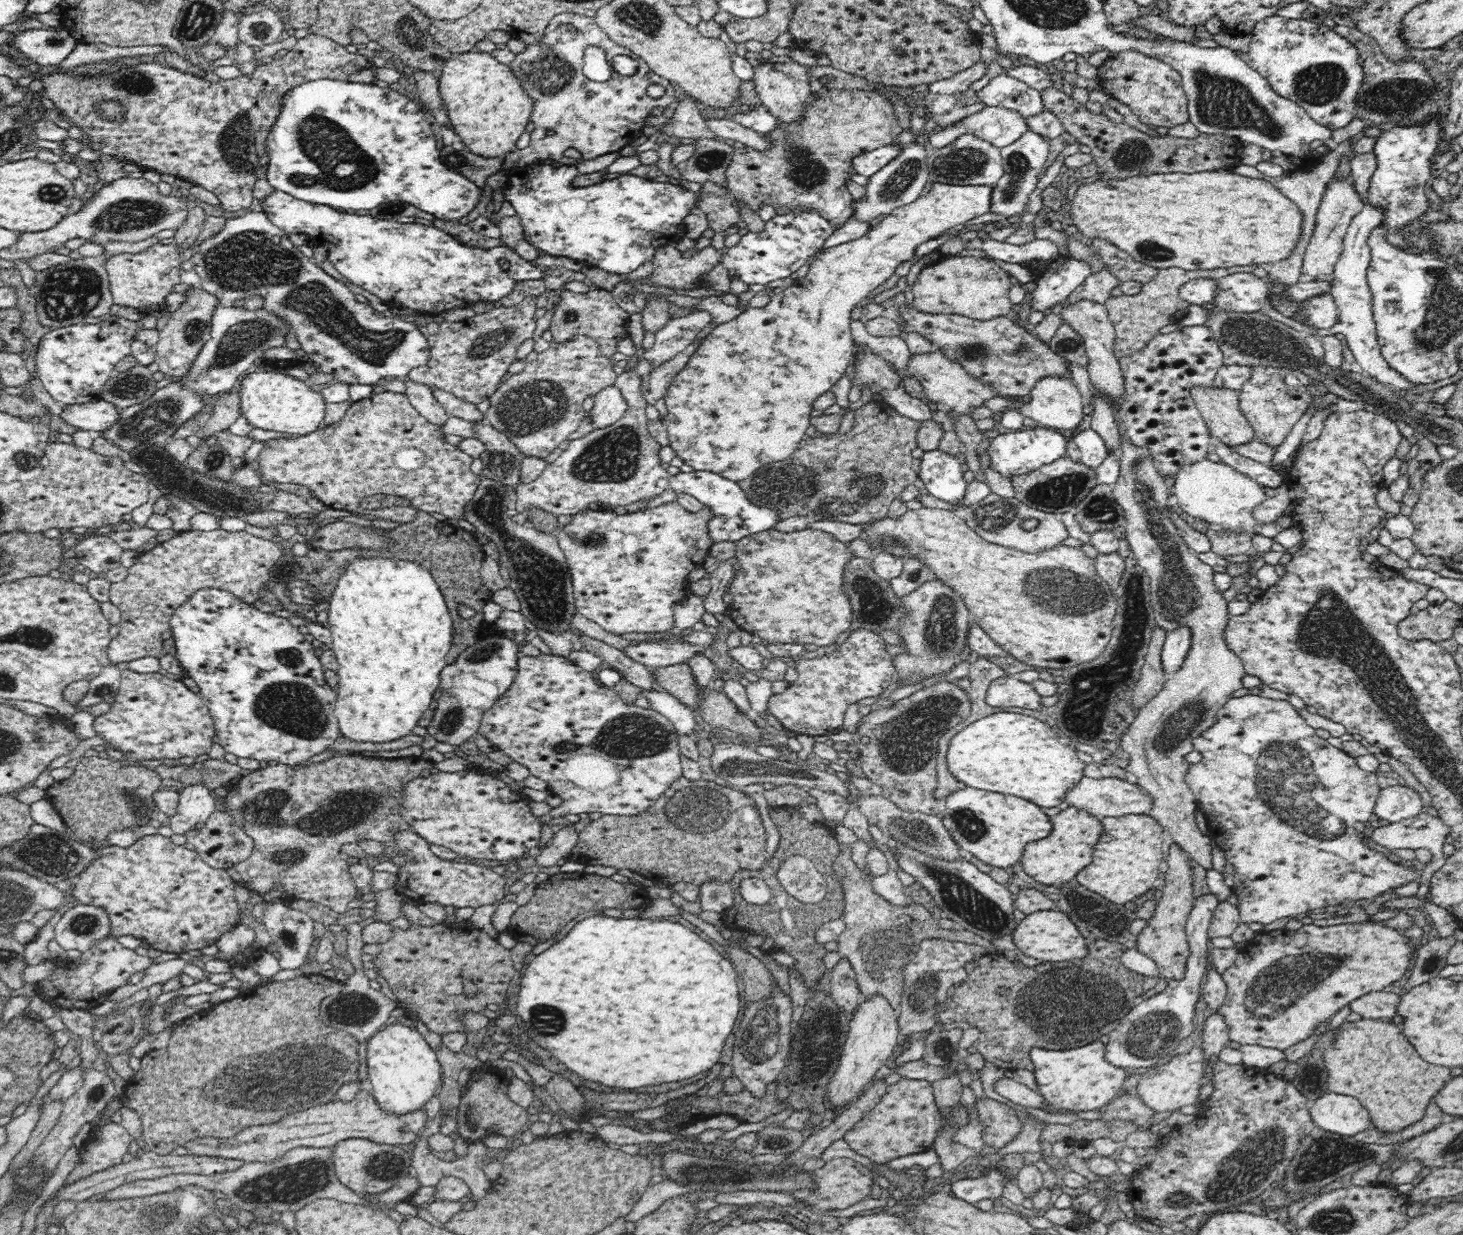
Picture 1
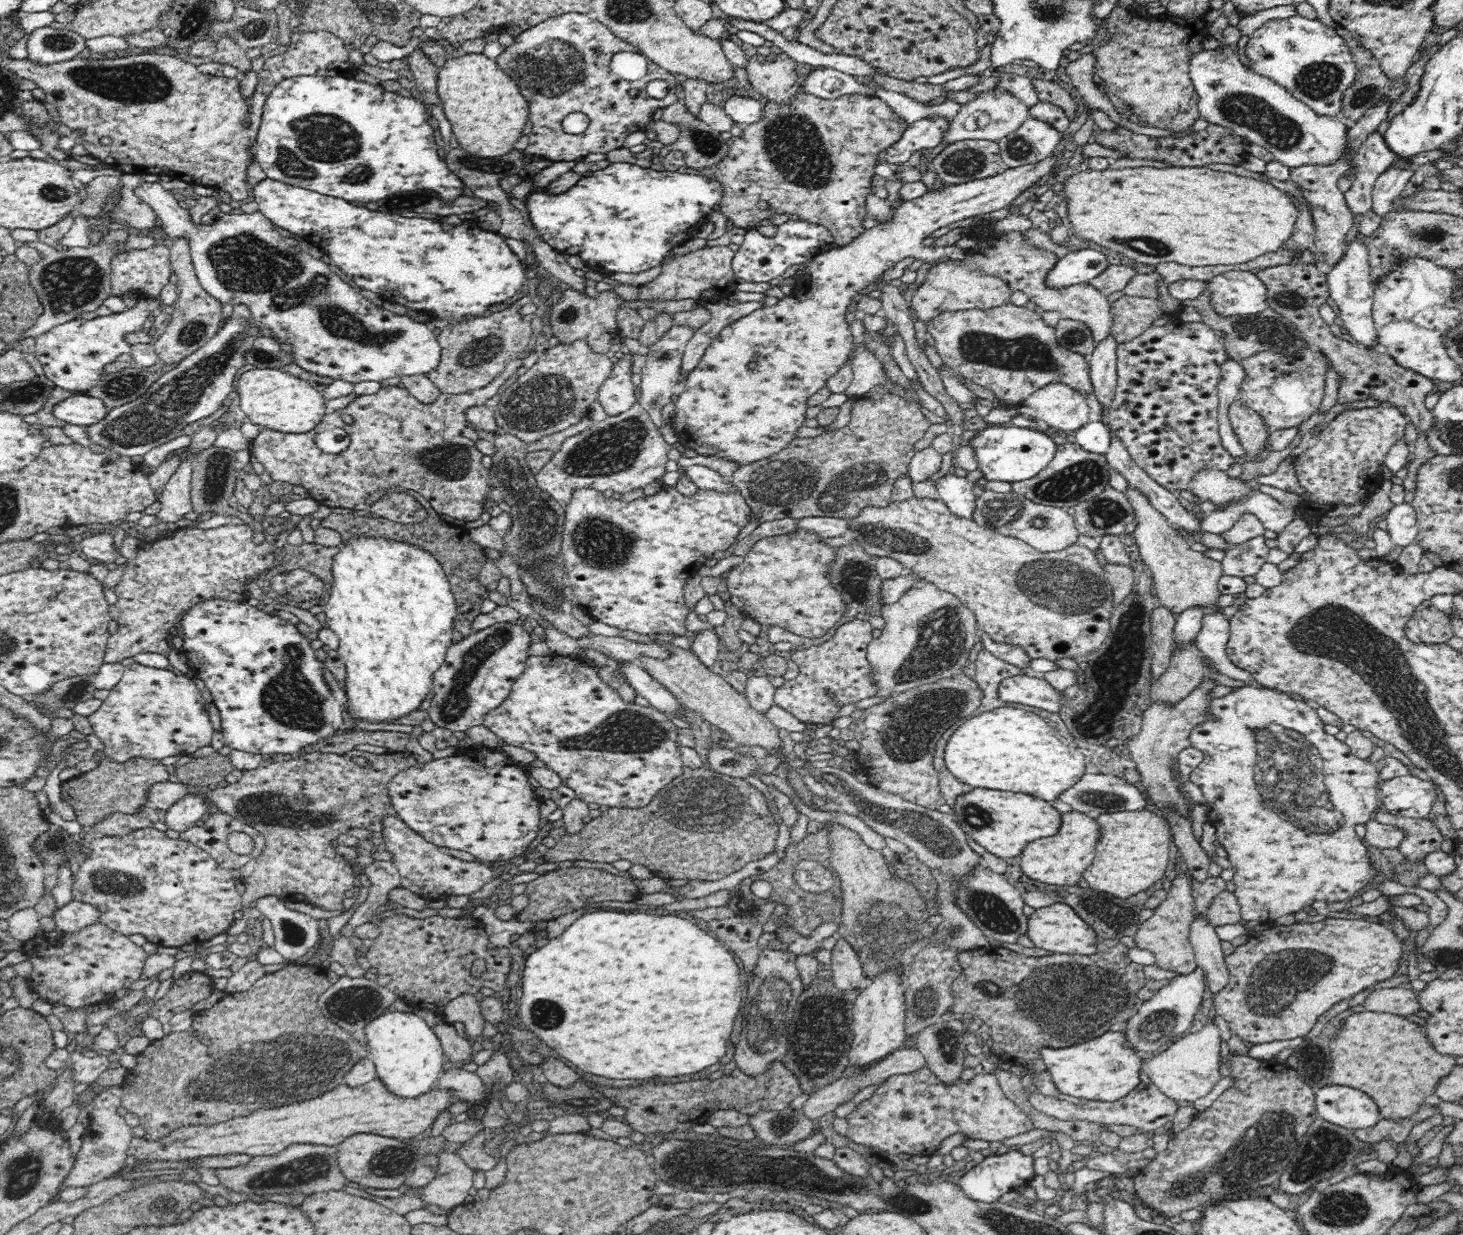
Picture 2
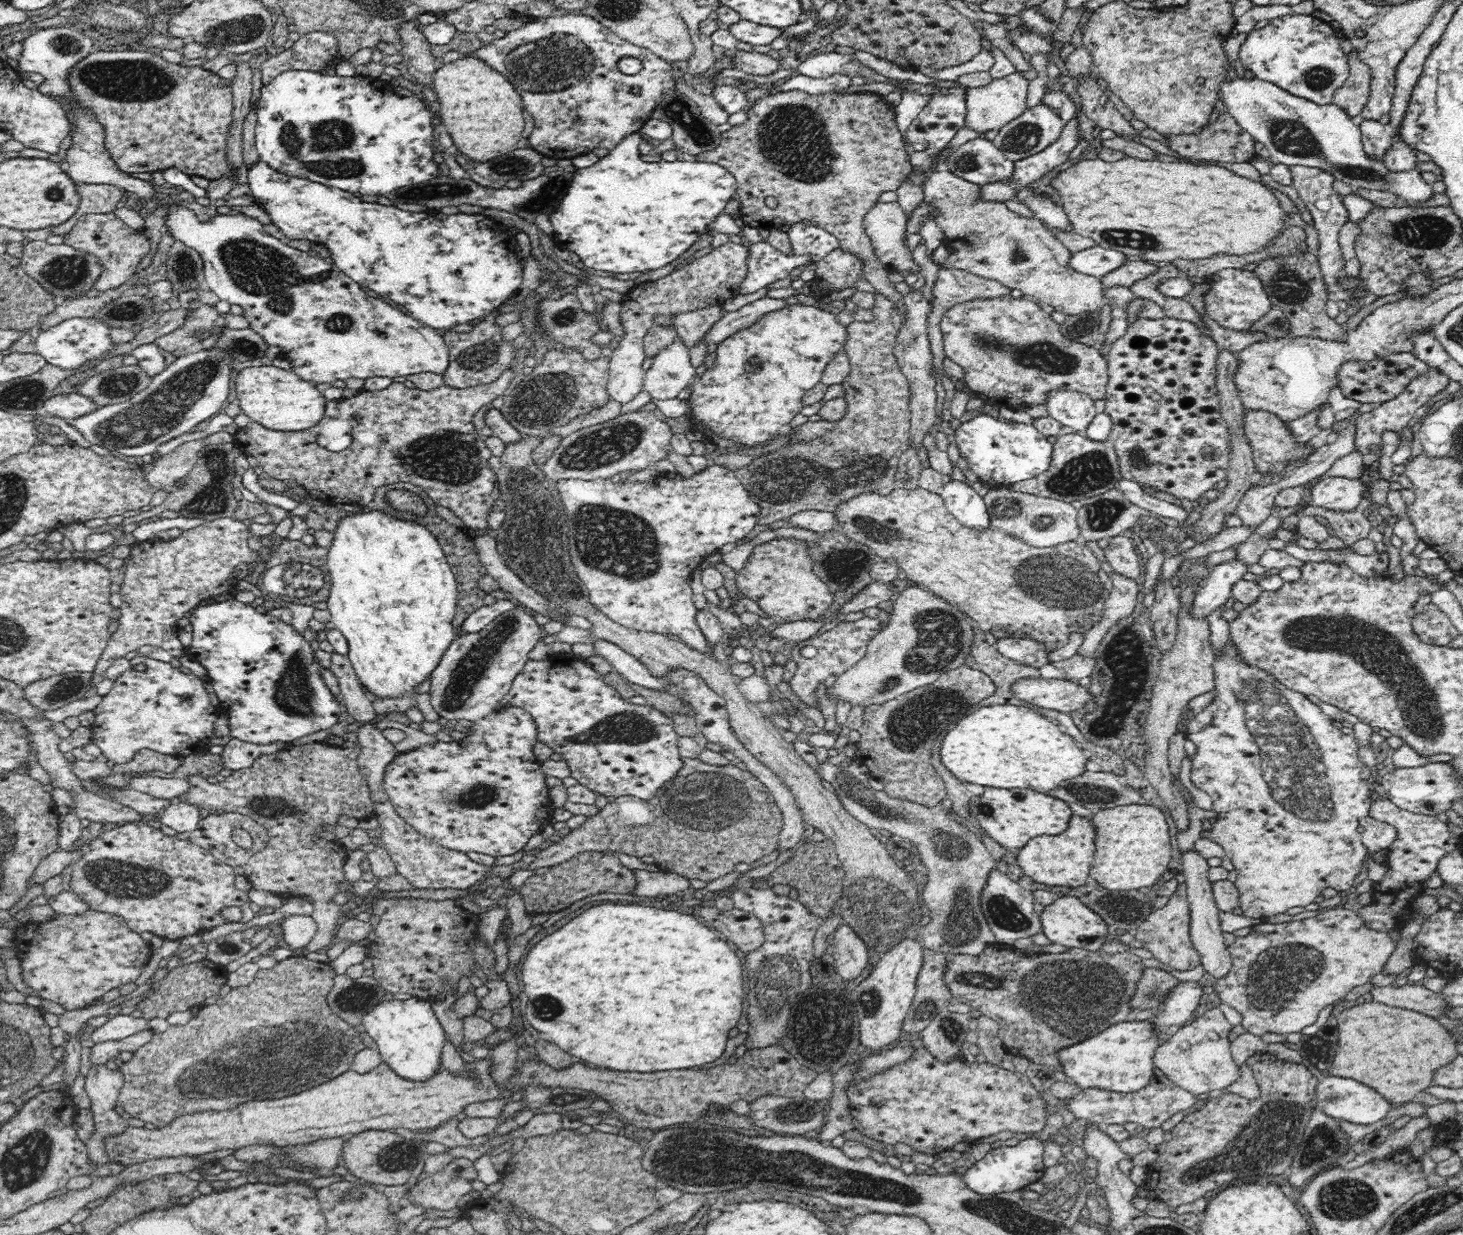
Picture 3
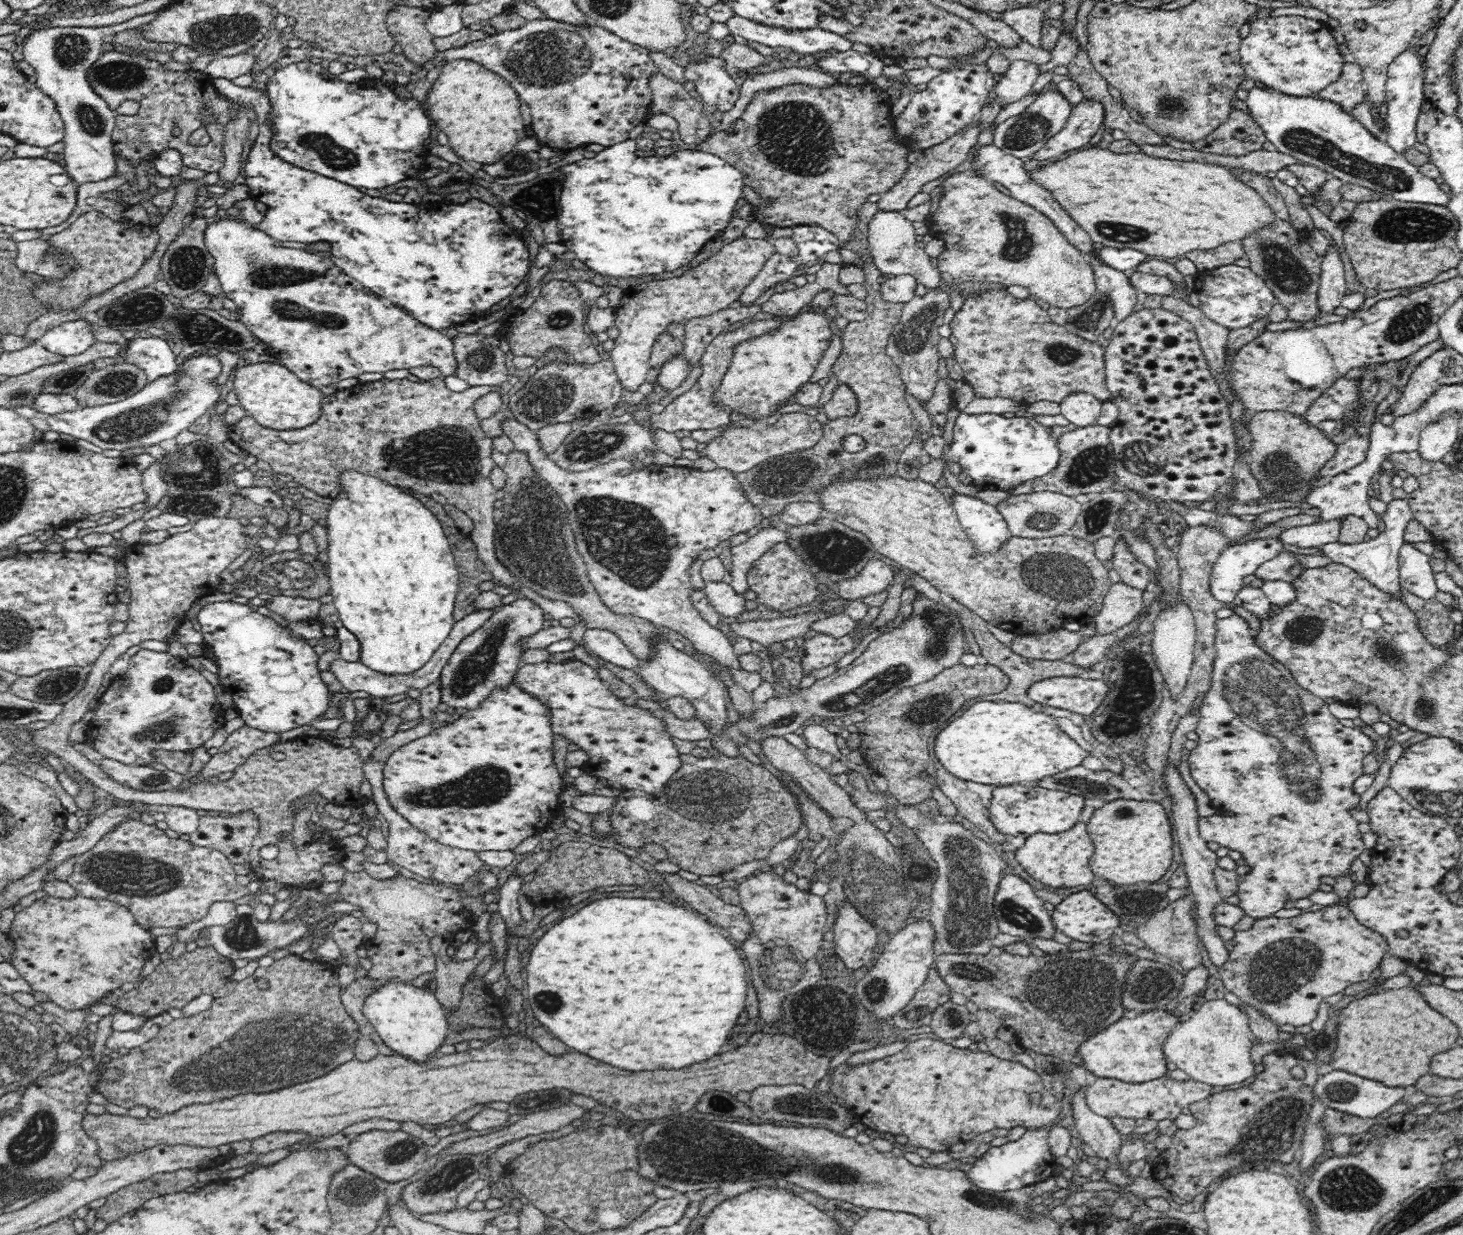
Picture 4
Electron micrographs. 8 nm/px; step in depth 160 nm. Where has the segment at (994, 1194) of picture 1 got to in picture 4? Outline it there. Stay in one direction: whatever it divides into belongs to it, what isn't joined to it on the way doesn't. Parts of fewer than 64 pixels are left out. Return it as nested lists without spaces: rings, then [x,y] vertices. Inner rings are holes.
[[[1028,1129],[1018,1142],[990,1147],[973,1163],[966,1176],[978,1188],[996,1192],[1018,1190],[1018,1188],[1042,1182],[1051,1175],[1056,1164],[1056,1158],[1050,1153],[1048,1138],[1049,1134],[1044,1129]]]

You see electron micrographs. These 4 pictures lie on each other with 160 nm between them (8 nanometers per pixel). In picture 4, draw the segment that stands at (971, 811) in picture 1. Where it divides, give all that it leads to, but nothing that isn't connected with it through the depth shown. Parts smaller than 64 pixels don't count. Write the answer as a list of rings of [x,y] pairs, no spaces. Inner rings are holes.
[[[1038,784],[1006,785],[992,789],[987,816],[998,832],[1026,840],[1034,833],[1056,835],[1072,828],[1078,822],[1085,802],[1082,796],[1042,788]]]

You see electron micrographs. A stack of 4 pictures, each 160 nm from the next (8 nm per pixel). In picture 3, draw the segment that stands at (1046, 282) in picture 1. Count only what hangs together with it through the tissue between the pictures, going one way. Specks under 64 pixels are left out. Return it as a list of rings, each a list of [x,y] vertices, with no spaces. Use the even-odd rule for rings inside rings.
[[[1094,246],[1078,253],[1072,253],[1068,264],[1078,273],[1100,278],[1120,268],[1128,260],[1130,257],[1120,252]]]

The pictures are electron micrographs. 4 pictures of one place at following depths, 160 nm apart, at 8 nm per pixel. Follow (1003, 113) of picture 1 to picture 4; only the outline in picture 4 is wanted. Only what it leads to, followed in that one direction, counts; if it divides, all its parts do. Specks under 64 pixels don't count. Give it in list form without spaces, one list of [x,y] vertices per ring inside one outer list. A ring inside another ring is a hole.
[[[1012,60],[1008,70],[988,92],[987,104],[1000,103],[1000,107],[1005,108],[1007,105],[1023,99],[1031,93],[1032,86],[1039,74],[1038,65],[1024,60]]]

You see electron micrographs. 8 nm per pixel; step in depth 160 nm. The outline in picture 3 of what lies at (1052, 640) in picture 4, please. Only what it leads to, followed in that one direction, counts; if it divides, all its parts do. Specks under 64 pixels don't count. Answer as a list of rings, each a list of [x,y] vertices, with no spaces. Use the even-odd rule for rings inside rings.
[[[1000,637],[996,640],[994,646],[996,651],[1005,658],[1030,668],[1039,669],[1049,664],[1046,646],[1038,641]]]

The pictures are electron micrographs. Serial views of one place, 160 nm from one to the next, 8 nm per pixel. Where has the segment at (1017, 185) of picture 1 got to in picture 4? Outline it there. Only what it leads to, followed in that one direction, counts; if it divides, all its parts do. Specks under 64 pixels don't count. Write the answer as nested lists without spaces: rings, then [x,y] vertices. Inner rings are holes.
[[[1048,87],[1022,114],[1008,118],[995,128],[993,145],[1018,159],[1030,158],[1038,152],[1039,146],[1044,147],[1048,139],[1061,132],[1071,116],[1072,109],[1062,97],[1062,93]]]

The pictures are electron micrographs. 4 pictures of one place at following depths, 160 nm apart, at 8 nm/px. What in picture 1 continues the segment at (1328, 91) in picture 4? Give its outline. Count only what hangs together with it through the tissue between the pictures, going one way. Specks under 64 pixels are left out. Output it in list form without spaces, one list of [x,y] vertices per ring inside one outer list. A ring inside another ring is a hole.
[[[1334,25],[1332,30],[1338,35],[1349,40],[1360,53],[1359,63],[1363,68],[1363,85],[1358,91],[1356,99],[1356,117],[1364,122],[1378,127],[1378,125],[1390,123],[1398,127],[1401,120],[1411,114],[1413,110],[1422,107],[1434,91],[1437,90],[1436,82],[1428,68],[1414,58],[1402,58],[1394,60],[1386,56],[1379,44],[1362,32],[1357,27],[1348,28]]]

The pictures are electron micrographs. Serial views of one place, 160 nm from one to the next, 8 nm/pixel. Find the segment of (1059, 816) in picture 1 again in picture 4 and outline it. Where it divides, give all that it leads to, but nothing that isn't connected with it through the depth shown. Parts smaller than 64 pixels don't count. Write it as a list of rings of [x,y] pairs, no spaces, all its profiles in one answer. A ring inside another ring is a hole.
[[[1077,822],[1072,828],[1056,835],[1034,833],[1024,840],[1021,848],[1015,850],[1015,862],[1024,869],[1026,875],[1046,884],[1051,890],[1082,889],[1096,879],[1088,864],[1095,848],[1086,828],[1087,824]]]

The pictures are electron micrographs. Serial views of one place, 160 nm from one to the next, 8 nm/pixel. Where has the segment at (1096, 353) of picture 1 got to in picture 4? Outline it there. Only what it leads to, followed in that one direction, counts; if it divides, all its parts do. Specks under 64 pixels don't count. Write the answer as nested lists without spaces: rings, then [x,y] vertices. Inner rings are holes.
[[[956,172],[944,179],[940,186],[942,193],[929,234],[944,241],[944,252],[937,258],[936,269],[951,274],[956,283],[997,282],[1006,287],[1016,284],[1024,286],[1031,298],[1064,309],[1080,306],[1097,293],[1094,269],[1088,256],[1076,249],[1038,209],[998,192],[990,181],[970,172]]]

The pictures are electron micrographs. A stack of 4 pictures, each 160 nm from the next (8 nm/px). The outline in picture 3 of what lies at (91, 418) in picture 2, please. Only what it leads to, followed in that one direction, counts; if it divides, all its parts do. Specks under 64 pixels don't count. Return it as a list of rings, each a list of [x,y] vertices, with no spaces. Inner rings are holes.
[[[75,394],[55,395],[46,400],[43,406],[43,413],[50,416],[58,416],[64,420],[77,419],[79,416],[86,416],[86,413],[94,412],[98,406],[91,398]]]

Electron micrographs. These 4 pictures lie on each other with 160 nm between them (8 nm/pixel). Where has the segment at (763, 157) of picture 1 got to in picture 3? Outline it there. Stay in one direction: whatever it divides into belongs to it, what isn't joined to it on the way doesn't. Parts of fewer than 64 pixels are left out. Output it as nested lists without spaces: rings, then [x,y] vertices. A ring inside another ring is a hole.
[[[856,89],[820,96],[801,90],[777,91],[757,99],[747,117],[742,126],[731,127],[722,134],[722,142],[716,150],[704,152],[696,158],[696,161],[719,164],[735,177],[737,192],[734,198],[739,202],[738,212],[744,224],[758,229],[778,229],[785,222],[796,224],[810,220],[826,229],[840,242],[839,249],[862,259],[865,279],[872,284],[876,293],[893,303],[905,321],[907,309],[904,297],[888,279],[889,272],[875,256],[870,236],[863,227],[864,216],[878,202],[878,196],[885,191],[896,191],[912,170],[894,108],[886,101],[885,95]],[[768,196],[777,198],[776,208],[766,206],[764,198]]]

